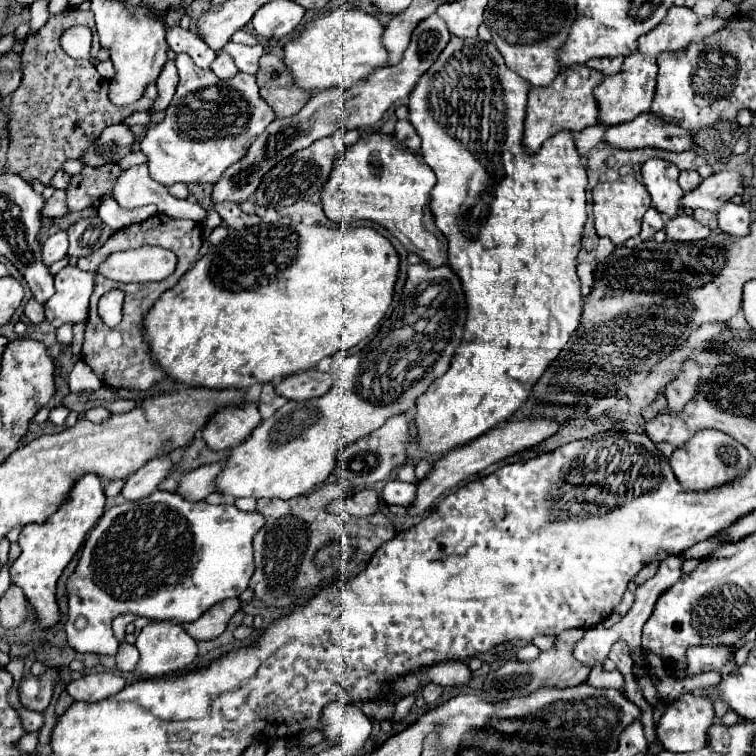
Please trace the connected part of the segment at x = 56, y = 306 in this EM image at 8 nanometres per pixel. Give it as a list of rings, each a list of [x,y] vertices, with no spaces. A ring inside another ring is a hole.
[[[69,264],[55,276],[55,294],[45,304],[45,318],[59,328],[65,322],[81,322],[88,316],[94,288],[93,274]]]

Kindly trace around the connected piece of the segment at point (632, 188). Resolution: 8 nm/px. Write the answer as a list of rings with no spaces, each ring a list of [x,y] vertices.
[[[635,174],[619,176],[615,182],[599,182],[593,188],[593,216],[595,216],[595,230],[599,236],[607,236],[613,244],[623,244],[625,240],[633,238],[641,230],[641,218],[651,208],[651,196],[643,182],[635,178]]]

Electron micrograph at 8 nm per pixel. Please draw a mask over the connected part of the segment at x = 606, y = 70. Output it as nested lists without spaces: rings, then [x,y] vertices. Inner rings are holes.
[[[593,58],[591,62],[587,62],[589,68],[595,68],[603,74],[615,74],[621,70],[621,64],[623,64],[623,58]]]

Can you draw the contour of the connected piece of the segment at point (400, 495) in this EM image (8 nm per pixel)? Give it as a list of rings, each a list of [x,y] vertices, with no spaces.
[[[393,480],[393,482],[389,482],[389,484],[383,488],[381,498],[383,498],[387,504],[411,506],[411,502],[415,502],[415,494],[417,494],[417,484],[407,484],[407,482]]]

